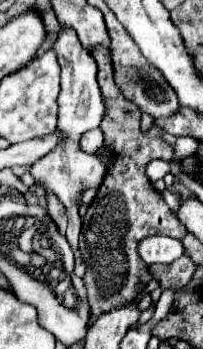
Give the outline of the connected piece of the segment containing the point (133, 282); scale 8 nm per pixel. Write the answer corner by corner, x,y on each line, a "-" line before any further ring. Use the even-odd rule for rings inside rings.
98,46
92,56
98,64
100,90
108,108
100,128
104,132
104,142
114,142
114,150
118,150
118,162
106,172
96,200
90,204
86,216
82,218
84,224
80,232
80,250
86,260
84,284
94,314
90,322
94,322
98,314
134,300
140,292
138,284
148,284
152,280
150,268
138,254
138,244
142,238
161,234
182,240
187,234
186,226
170,212
160,192
144,174
144,168
150,160
172,160
174,148
166,140
154,138
152,134
140,130
142,110
132,100
128,100
114,82
110,50
102,50
102,46

